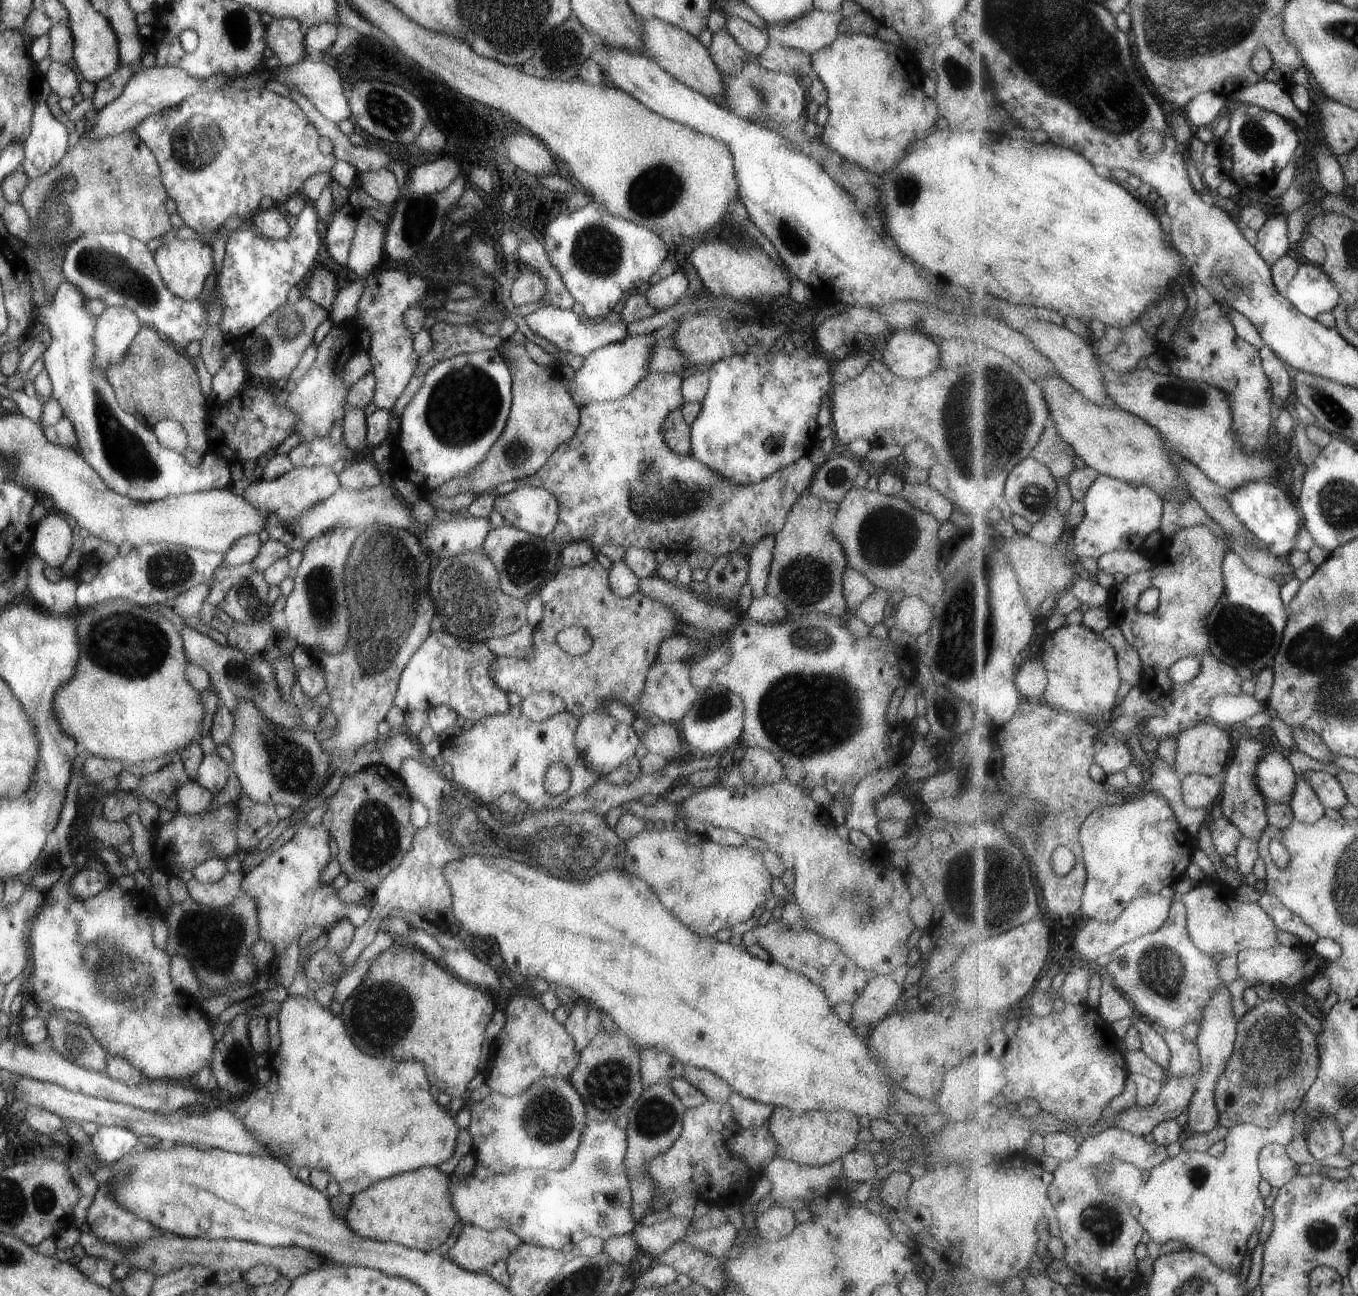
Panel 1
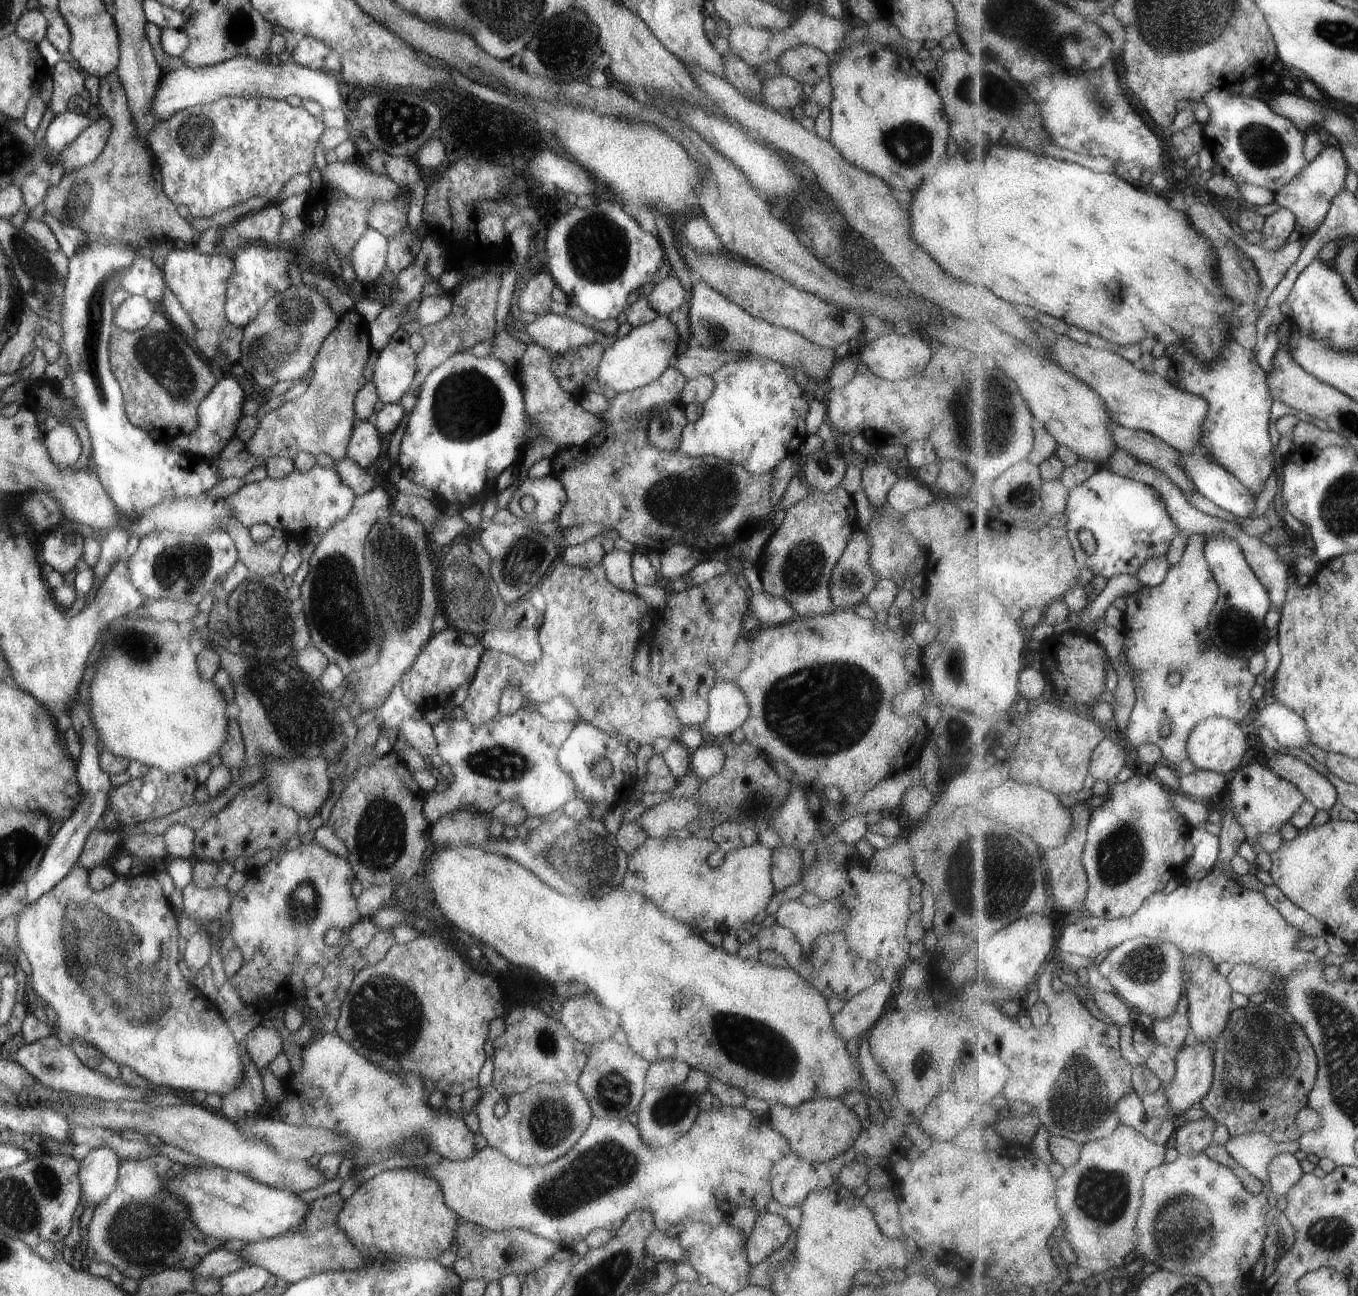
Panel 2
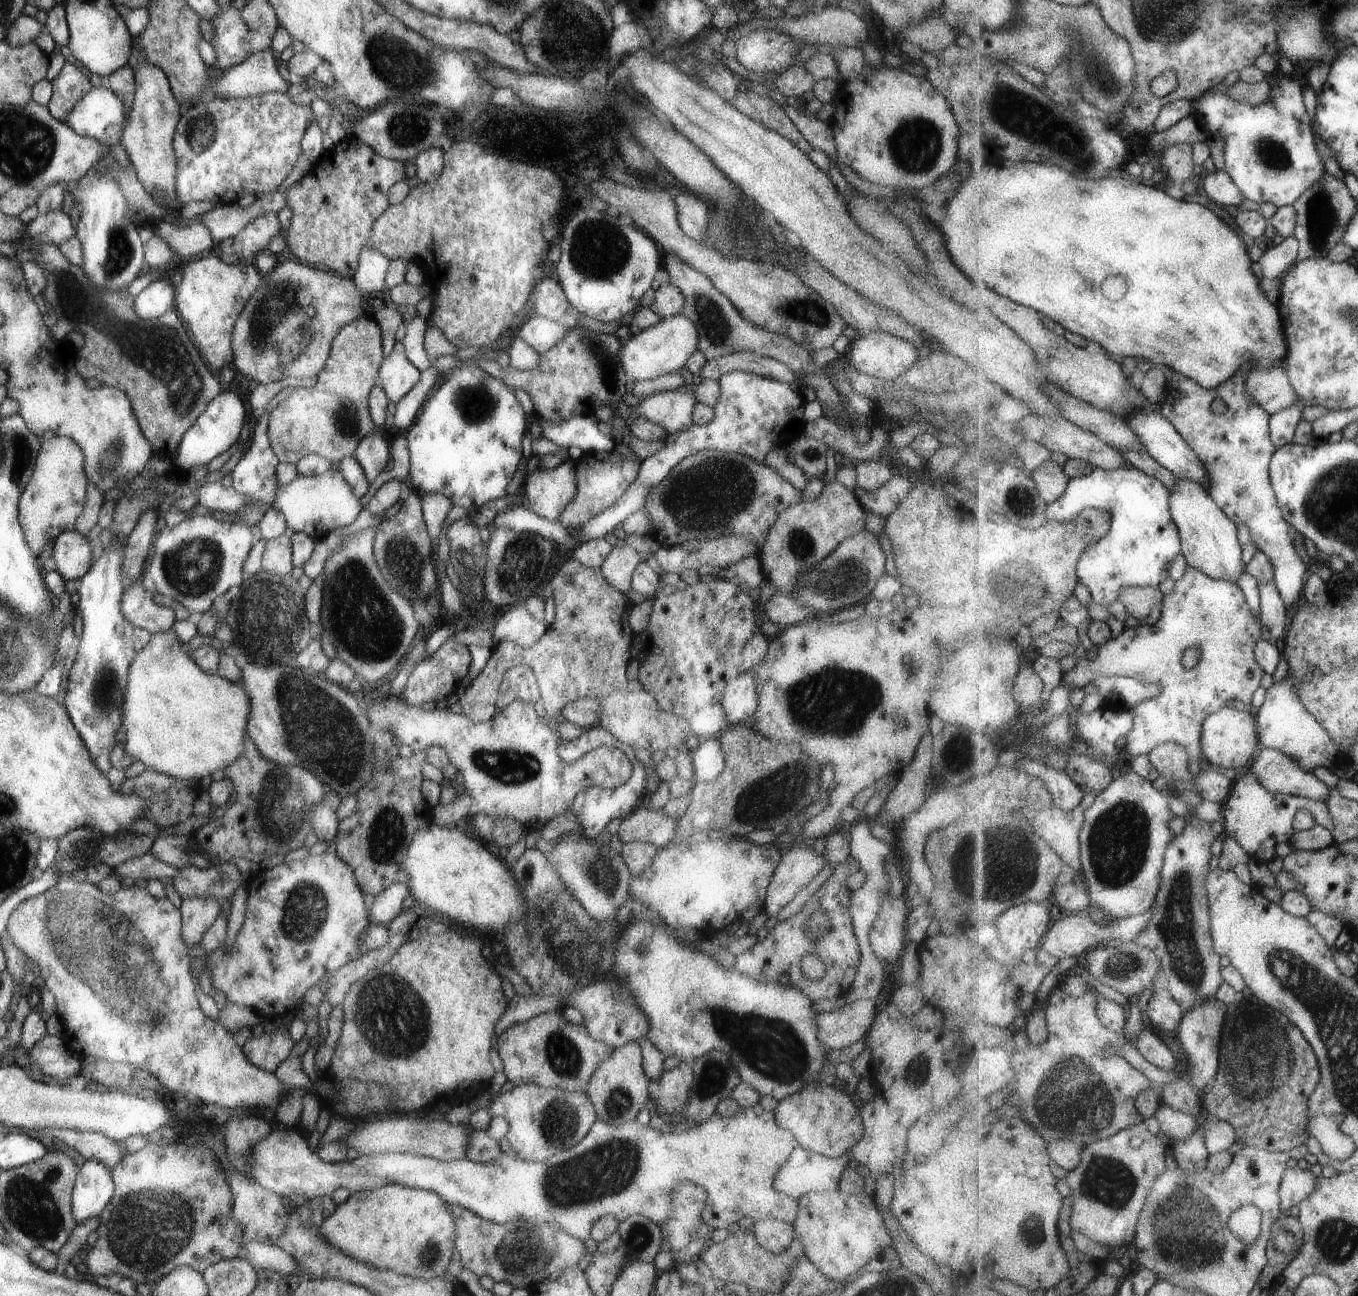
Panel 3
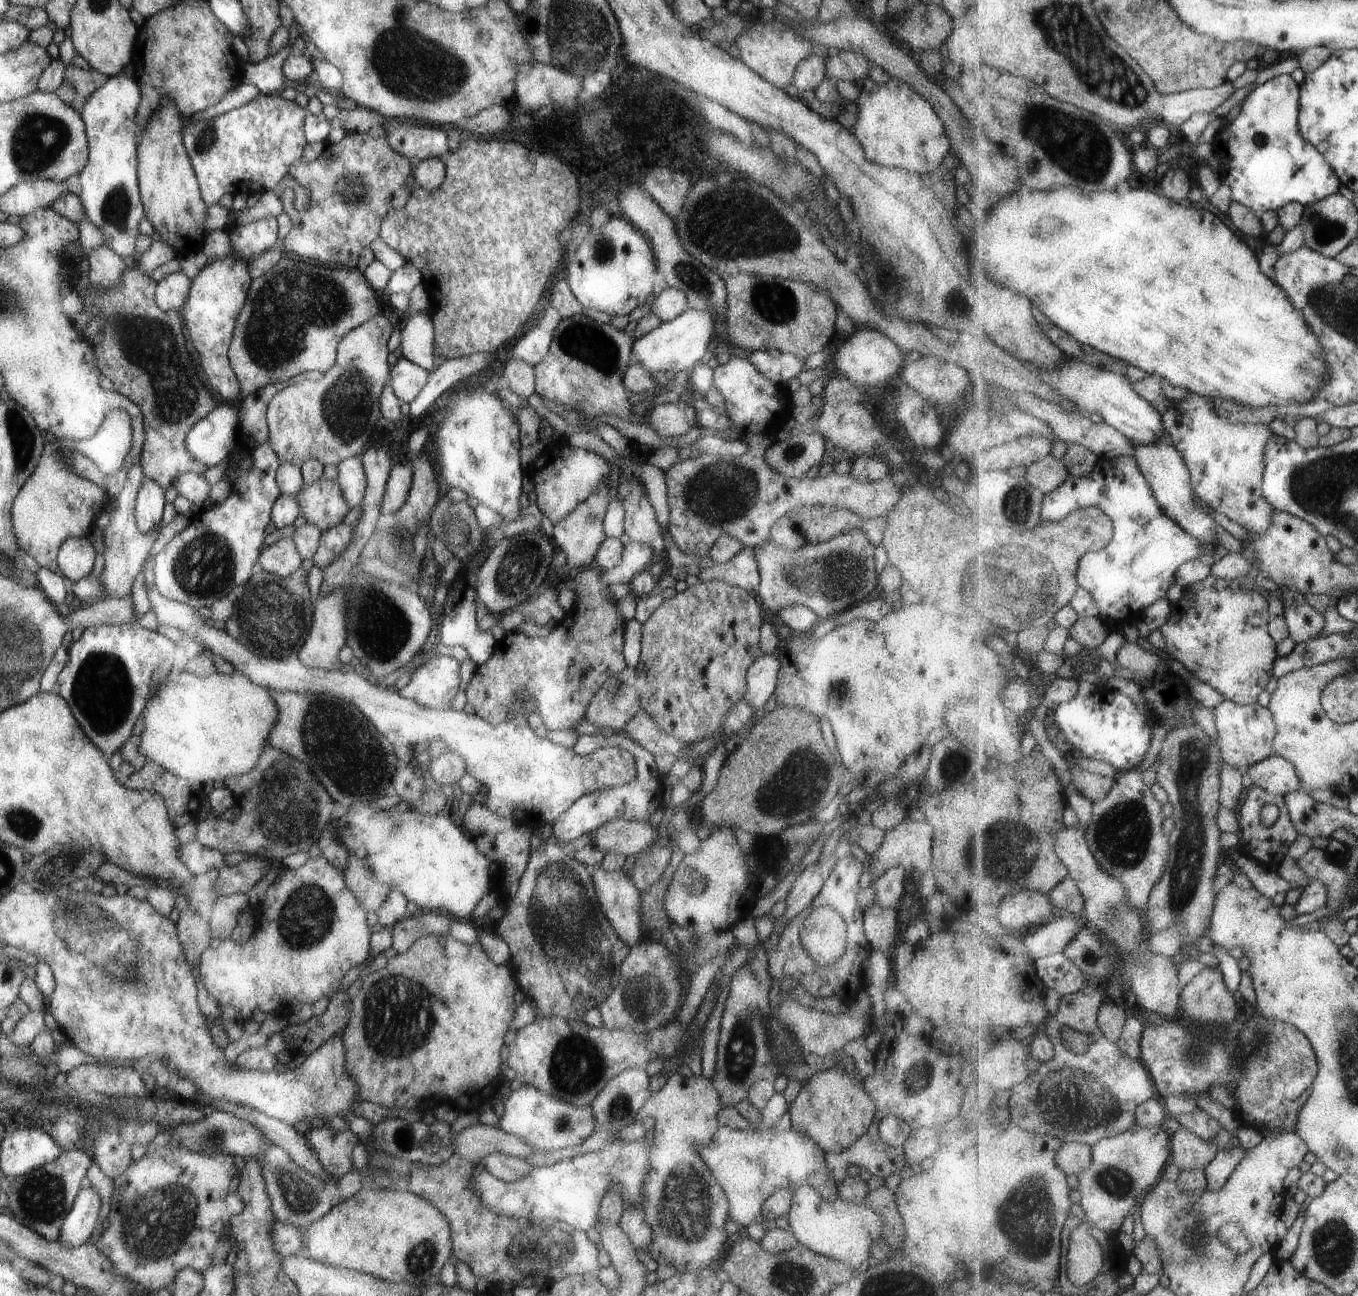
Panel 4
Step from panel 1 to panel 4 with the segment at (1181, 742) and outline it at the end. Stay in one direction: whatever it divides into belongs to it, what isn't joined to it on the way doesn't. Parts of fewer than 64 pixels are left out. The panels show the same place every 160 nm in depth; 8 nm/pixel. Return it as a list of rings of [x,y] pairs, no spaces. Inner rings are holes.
[[[1235,701],[1219,703],[1214,709],[1216,714],[1216,732],[1222,746],[1222,757],[1227,765],[1233,765],[1248,774],[1249,768],[1255,762],[1261,762],[1275,754],[1274,740],[1277,736],[1276,722],[1269,707],[1260,706],[1258,703],[1240,705]]]

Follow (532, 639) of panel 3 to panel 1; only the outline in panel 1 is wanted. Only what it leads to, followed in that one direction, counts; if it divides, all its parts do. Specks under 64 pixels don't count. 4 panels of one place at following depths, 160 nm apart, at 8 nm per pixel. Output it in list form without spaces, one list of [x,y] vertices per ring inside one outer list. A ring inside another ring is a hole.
[[[525,624],[515,632],[502,637],[491,637],[484,641],[493,657],[524,657],[532,650],[534,627]]]

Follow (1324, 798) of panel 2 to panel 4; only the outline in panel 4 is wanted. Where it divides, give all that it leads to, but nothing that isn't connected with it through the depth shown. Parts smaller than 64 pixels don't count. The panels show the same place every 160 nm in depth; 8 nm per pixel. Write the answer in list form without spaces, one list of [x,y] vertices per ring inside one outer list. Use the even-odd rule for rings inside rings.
[[[1273,754],[1249,768],[1248,776],[1253,784],[1272,795],[1288,795],[1302,789],[1302,784],[1292,762],[1281,755]]]

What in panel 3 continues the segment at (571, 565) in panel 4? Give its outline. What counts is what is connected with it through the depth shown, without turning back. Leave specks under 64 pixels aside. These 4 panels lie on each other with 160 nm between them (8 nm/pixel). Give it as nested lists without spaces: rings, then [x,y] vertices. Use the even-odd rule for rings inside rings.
[[[614,449],[612,450],[585,450],[582,456],[575,460],[575,498],[559,514],[559,522],[567,526],[569,530],[579,528],[585,524],[589,518],[593,518],[599,512],[606,510],[618,500],[627,488],[633,483],[640,466],[640,460],[629,460],[620,456]]]

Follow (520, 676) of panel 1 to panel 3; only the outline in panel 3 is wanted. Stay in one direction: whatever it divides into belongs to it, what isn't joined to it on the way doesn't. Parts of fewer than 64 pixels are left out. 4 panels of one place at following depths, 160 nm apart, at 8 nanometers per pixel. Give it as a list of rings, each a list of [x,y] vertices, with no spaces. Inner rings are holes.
[[[571,559],[551,577],[549,584],[554,606],[551,626],[529,648],[519,648],[511,642],[494,645],[485,666],[459,698],[461,714],[473,723],[493,718],[498,711],[495,698],[503,674],[507,669],[523,664],[533,672],[536,679],[545,720],[559,715],[559,710],[565,704],[588,698],[595,700],[599,708],[597,726],[618,742],[633,749],[643,748],[649,753],[682,748],[684,741],[691,735],[686,719],[661,710],[639,680],[626,676],[629,646],[635,638],[628,626],[631,608],[629,600],[611,588],[598,569],[583,566]]]

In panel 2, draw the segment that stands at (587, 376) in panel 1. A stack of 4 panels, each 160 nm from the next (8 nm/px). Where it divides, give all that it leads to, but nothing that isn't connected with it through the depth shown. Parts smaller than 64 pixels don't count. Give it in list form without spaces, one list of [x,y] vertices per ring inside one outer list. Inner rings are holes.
[[[658,316],[651,322],[638,327],[631,327],[627,335],[615,340],[612,346],[603,351],[596,368],[596,380],[603,388],[620,393],[645,386],[655,380],[676,356],[677,337],[676,326],[668,317]]]

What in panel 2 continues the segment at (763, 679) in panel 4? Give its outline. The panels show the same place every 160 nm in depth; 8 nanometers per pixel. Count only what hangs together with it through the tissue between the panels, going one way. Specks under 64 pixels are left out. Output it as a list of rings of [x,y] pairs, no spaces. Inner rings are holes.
[[[719,681],[706,694],[707,714],[699,730],[707,738],[721,741],[739,728],[748,715],[743,691],[731,681]]]

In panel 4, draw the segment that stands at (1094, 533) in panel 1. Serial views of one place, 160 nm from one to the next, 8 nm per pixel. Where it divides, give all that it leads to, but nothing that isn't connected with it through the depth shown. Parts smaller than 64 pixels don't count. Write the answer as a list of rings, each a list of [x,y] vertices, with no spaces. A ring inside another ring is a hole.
[[[1133,455],[1100,457],[1094,471],[1089,476],[1069,478],[1056,489],[1044,493],[1041,522],[1056,523],[1070,515],[1074,510],[1085,507],[1097,507],[1107,513],[1114,522],[1113,542],[1105,550],[1085,553],[1078,566],[1078,583],[1088,590],[1097,601],[1101,618],[1108,621],[1111,631],[1117,631],[1124,625],[1137,625],[1143,620],[1144,612],[1154,602],[1167,598],[1167,590],[1175,584],[1175,572],[1189,560],[1208,560],[1214,546],[1198,538],[1179,522],[1175,522],[1159,504],[1154,490],[1150,487],[1146,476],[1143,476],[1138,462]]]

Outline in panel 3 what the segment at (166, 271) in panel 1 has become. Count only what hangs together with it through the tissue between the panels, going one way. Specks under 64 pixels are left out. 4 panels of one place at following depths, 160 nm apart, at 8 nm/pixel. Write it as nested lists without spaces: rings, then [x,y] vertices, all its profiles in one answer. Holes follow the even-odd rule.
[[[215,252],[207,254],[206,258],[198,257],[192,262],[188,261],[182,268],[180,266],[181,280],[175,286],[175,297],[173,300],[173,310],[180,317],[180,321],[185,326],[185,330],[190,335],[190,339],[194,343],[196,350],[202,357],[204,362],[209,364],[210,370],[217,372],[223,366],[232,365],[231,351],[231,332],[243,306],[246,301],[252,296],[253,292],[259,288],[261,284],[261,273],[255,266],[247,266],[243,261],[238,261],[235,264],[225,264],[216,255]]]

